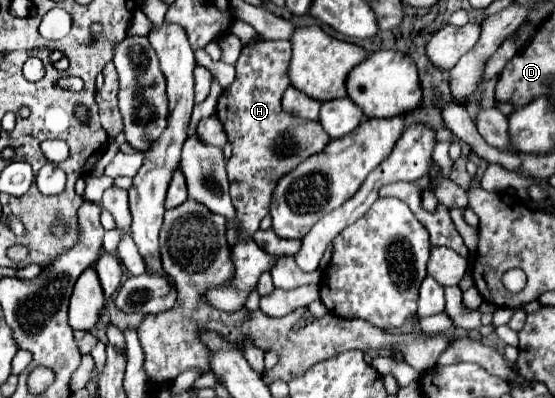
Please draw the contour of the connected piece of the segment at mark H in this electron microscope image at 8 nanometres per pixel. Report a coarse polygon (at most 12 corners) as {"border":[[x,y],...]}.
{"border":[[291,44],[245,46],[219,98],[237,220],[253,238],[277,180],[327,146],[281,110]]}

